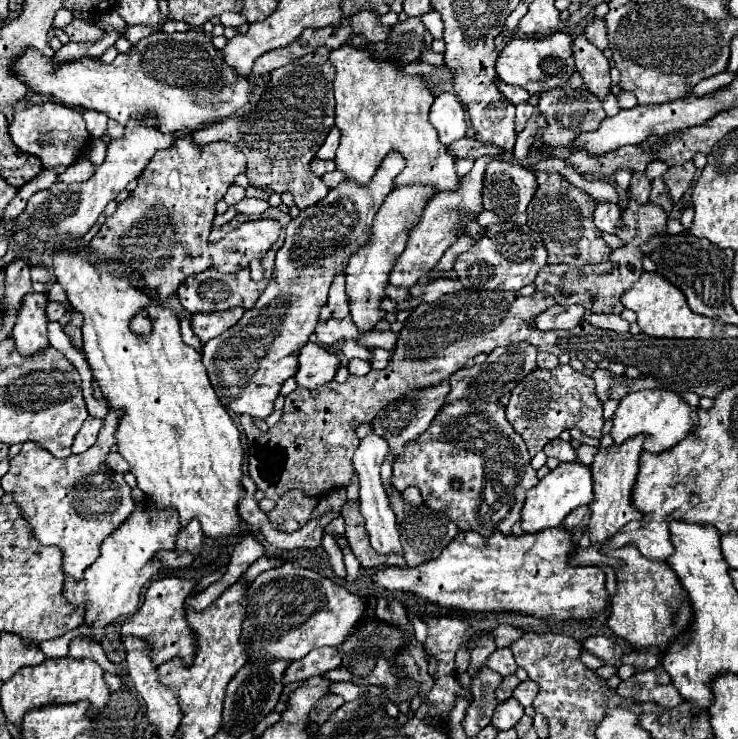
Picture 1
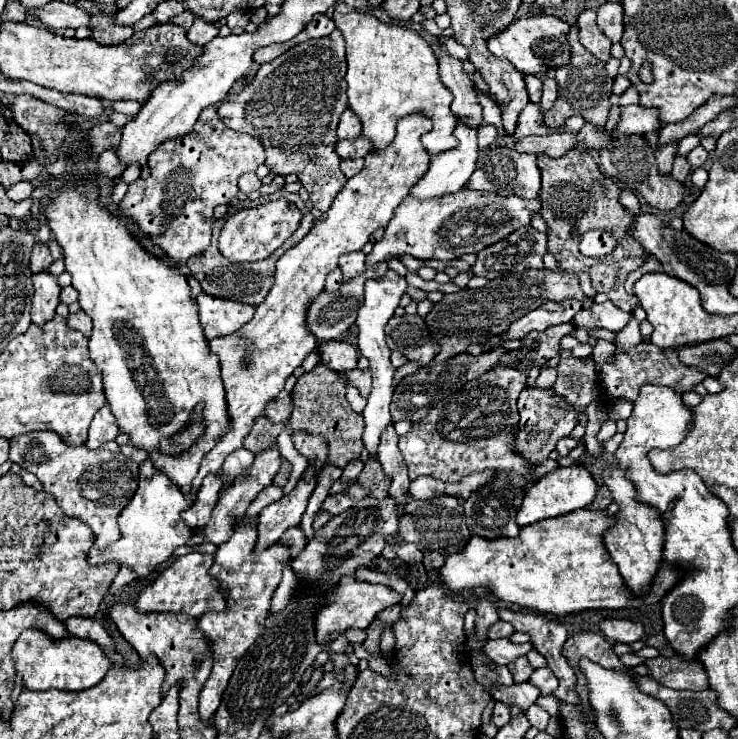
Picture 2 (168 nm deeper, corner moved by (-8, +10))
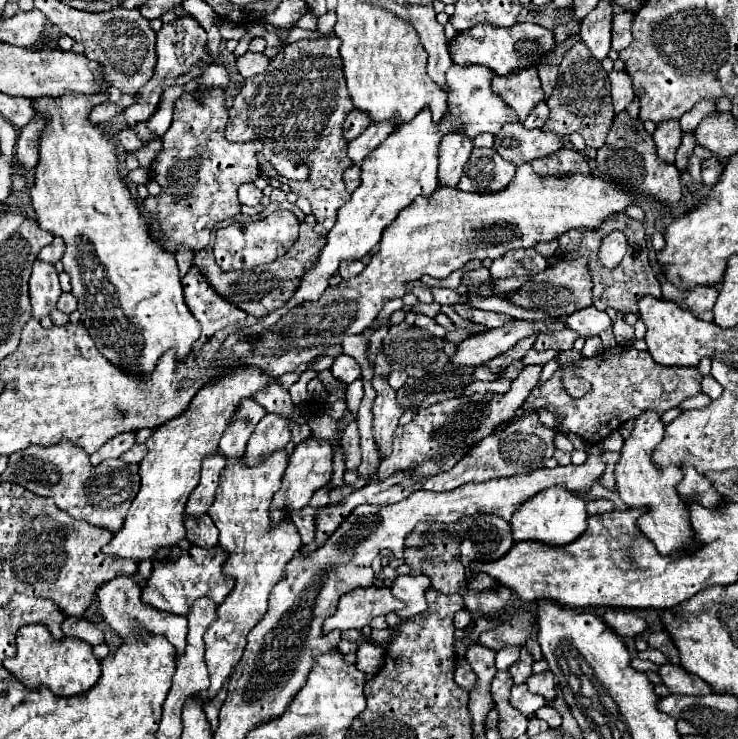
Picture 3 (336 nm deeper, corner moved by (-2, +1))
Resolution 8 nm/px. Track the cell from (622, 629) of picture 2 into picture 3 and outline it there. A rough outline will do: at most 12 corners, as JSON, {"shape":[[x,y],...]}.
{"shape":[[626,610],[602,616],[616,636],[634,638],[646,626],[644,618]]}

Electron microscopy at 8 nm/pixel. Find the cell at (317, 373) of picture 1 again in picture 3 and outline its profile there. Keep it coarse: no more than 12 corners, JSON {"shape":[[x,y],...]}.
{"shape":[[346,354],[334,358],[330,372],[344,384],[360,378],[360,366]]}

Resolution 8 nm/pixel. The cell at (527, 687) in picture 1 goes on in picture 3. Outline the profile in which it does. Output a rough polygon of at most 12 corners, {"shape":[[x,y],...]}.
{"shape":[[550,670],[532,674],[530,692],[554,700],[556,682]]}

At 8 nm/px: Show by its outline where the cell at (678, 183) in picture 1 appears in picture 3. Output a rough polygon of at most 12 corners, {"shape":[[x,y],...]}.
{"shape":[[716,158],[702,162],[702,182],[716,184],[722,164]]}

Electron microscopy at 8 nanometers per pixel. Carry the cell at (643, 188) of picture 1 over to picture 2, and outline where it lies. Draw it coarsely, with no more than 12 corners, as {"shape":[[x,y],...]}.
{"shape":[[678,143],[656,147],[660,173],[670,173]]}

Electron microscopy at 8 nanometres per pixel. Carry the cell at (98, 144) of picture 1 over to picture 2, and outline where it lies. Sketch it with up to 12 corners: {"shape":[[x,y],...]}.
{"shape":[[104,151],[98,159],[98,173],[120,177],[124,163],[114,151]]}

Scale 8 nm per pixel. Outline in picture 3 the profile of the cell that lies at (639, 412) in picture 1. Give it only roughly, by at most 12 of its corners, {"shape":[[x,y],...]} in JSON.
{"shape":[[640,414],[614,468],[628,508],[648,508],[638,528],[658,554],[702,544],[670,478],[650,462],[666,424]]}

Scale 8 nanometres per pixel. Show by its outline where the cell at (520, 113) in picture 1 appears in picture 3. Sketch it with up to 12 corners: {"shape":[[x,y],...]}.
{"shape":[[522,122],[506,124],[494,142],[514,166],[544,158],[564,144]]}

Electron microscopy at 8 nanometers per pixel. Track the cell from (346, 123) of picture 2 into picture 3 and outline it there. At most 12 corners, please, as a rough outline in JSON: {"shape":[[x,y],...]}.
{"shape":[[352,110],[344,120],[346,142],[358,138],[370,124],[370,116]]}

